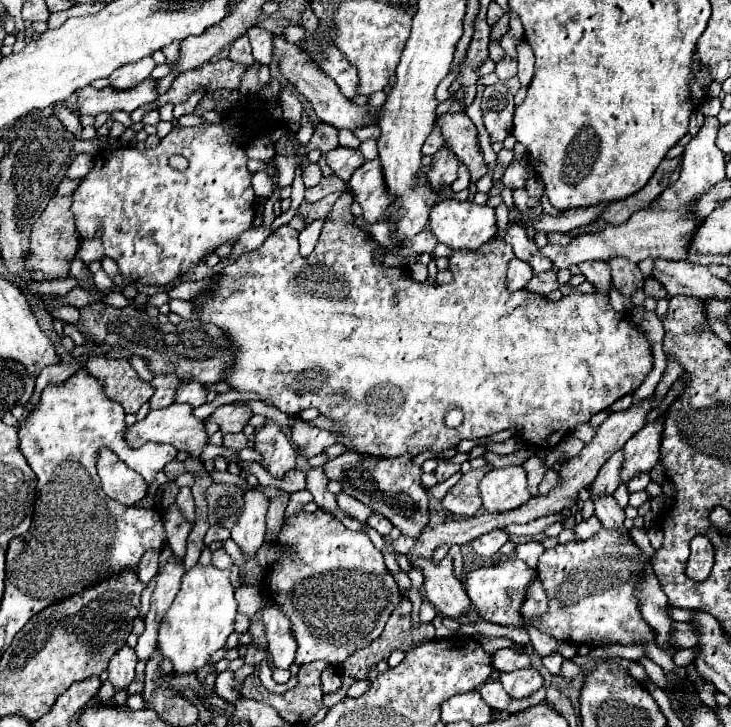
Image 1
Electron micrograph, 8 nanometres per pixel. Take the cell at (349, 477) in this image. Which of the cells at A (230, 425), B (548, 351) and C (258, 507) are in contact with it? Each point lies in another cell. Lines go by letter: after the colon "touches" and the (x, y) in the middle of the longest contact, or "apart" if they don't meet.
A: apart
B: touches (362, 452)
C: apart

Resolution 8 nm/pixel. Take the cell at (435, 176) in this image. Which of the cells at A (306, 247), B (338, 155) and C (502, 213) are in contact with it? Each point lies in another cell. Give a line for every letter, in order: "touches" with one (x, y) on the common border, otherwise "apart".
A: apart
B: apart
C: apart

